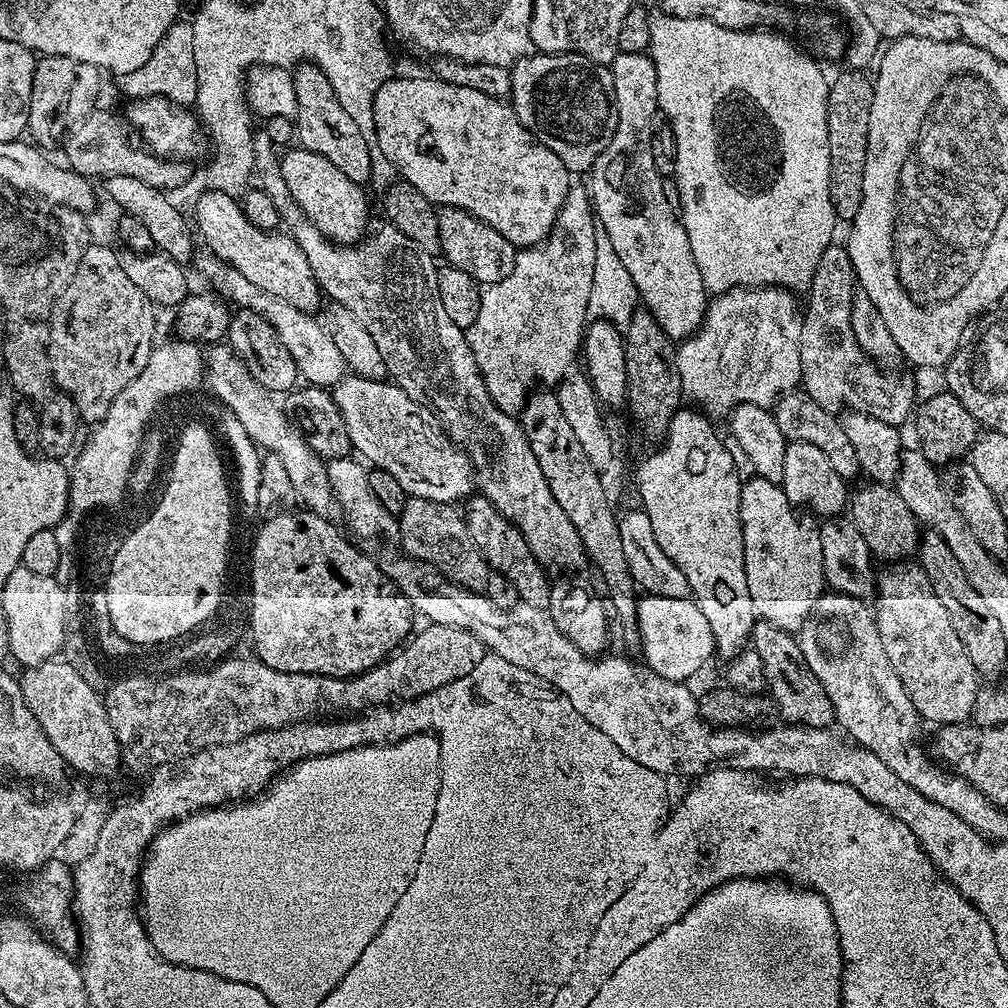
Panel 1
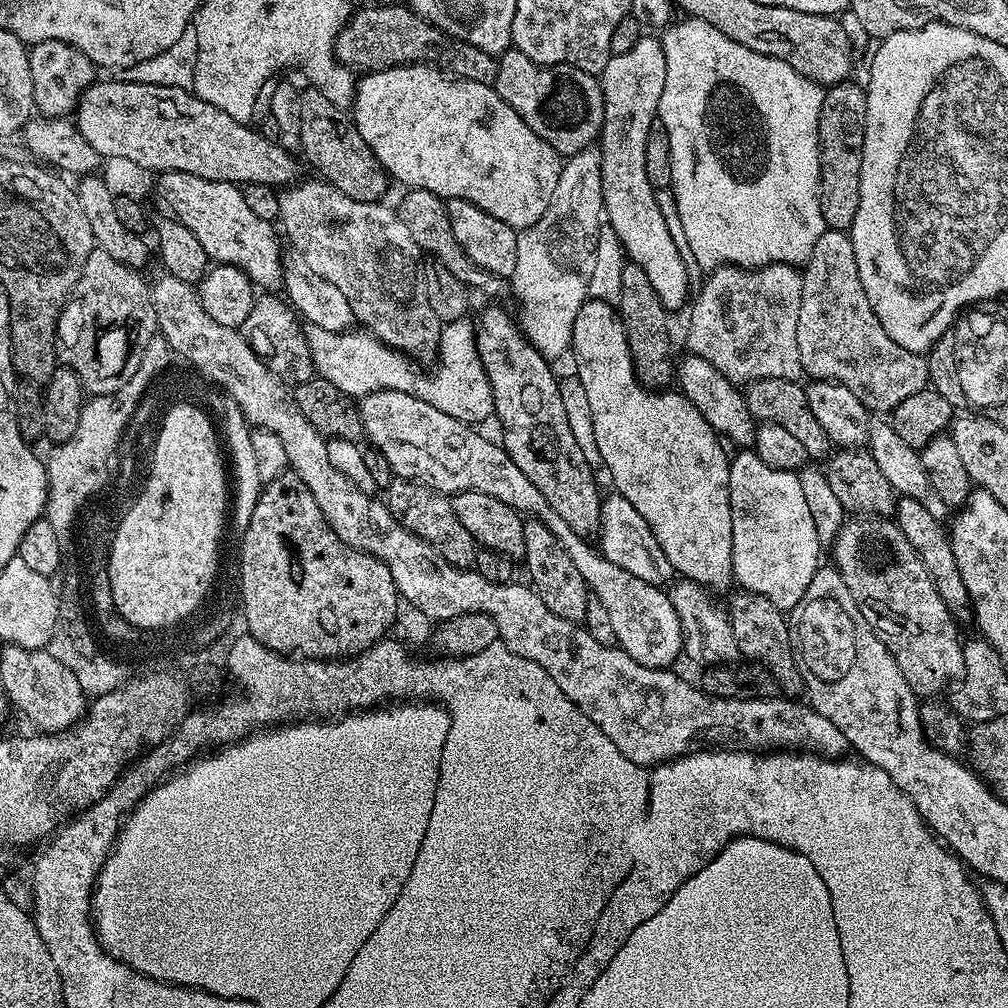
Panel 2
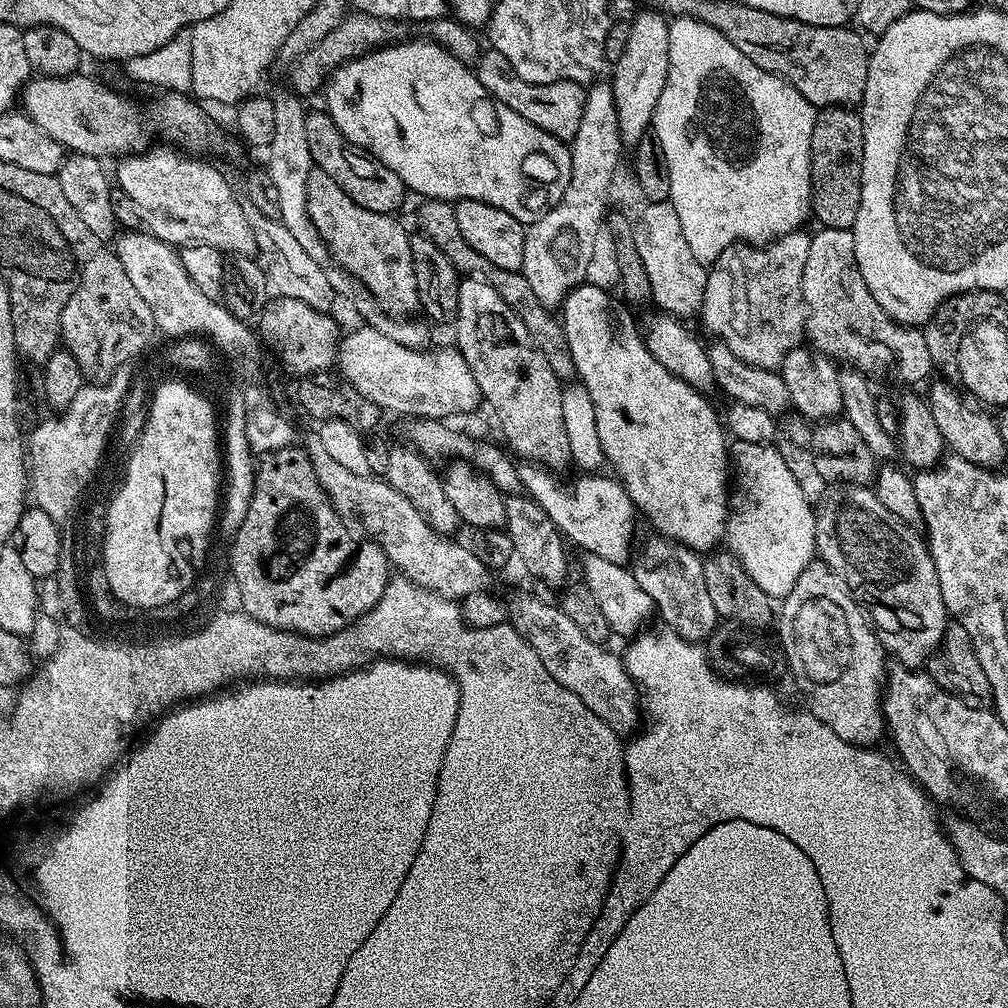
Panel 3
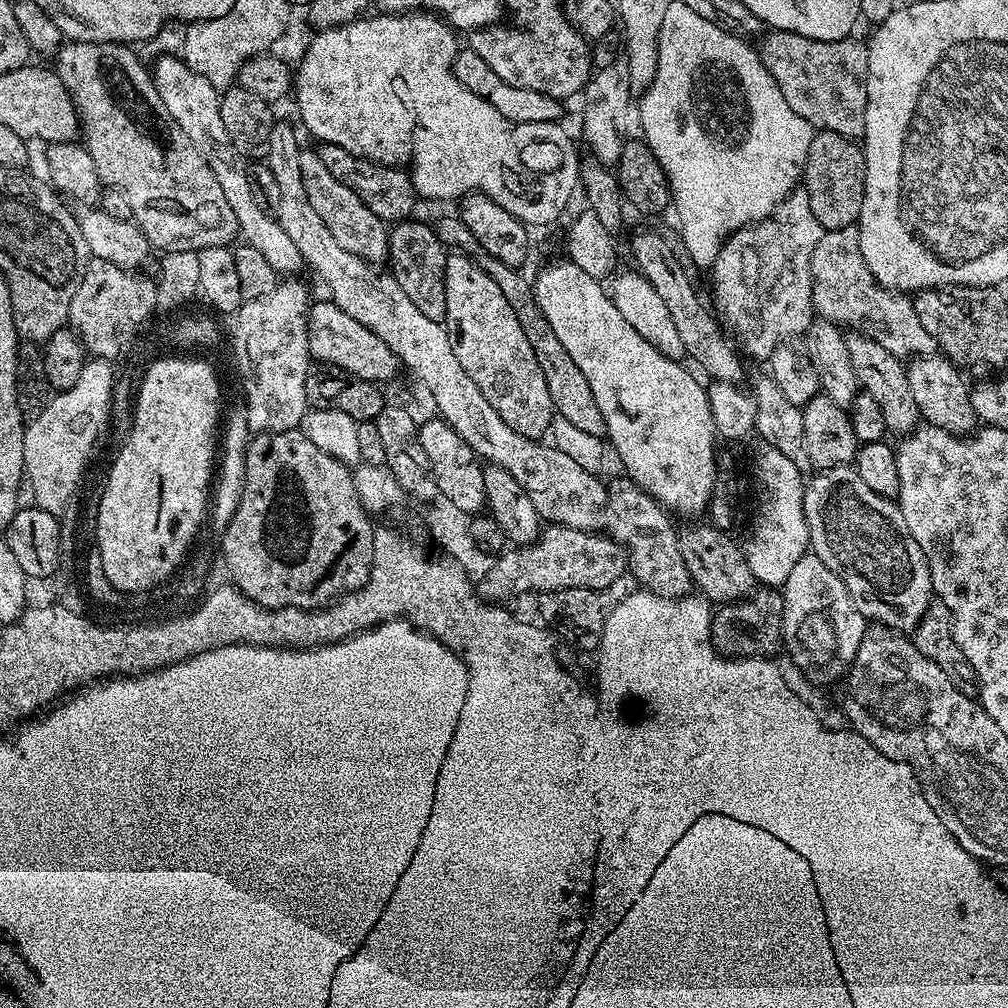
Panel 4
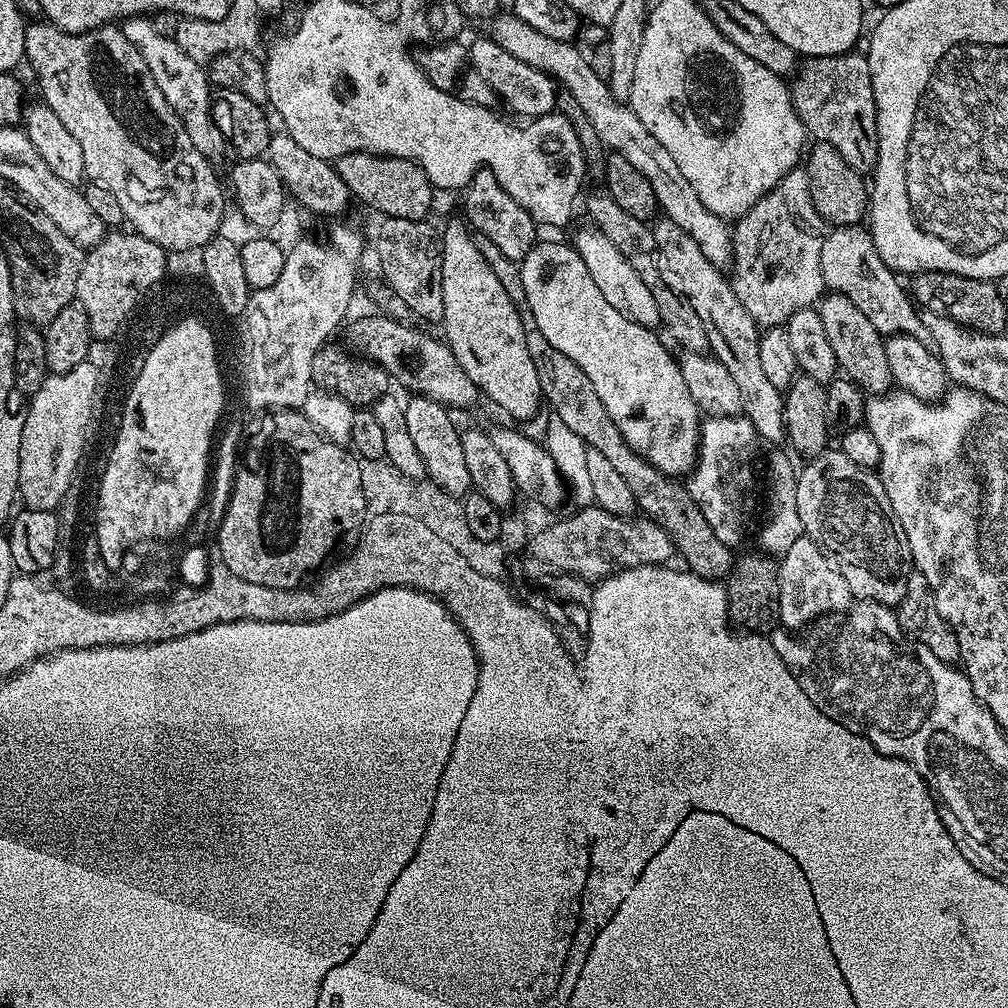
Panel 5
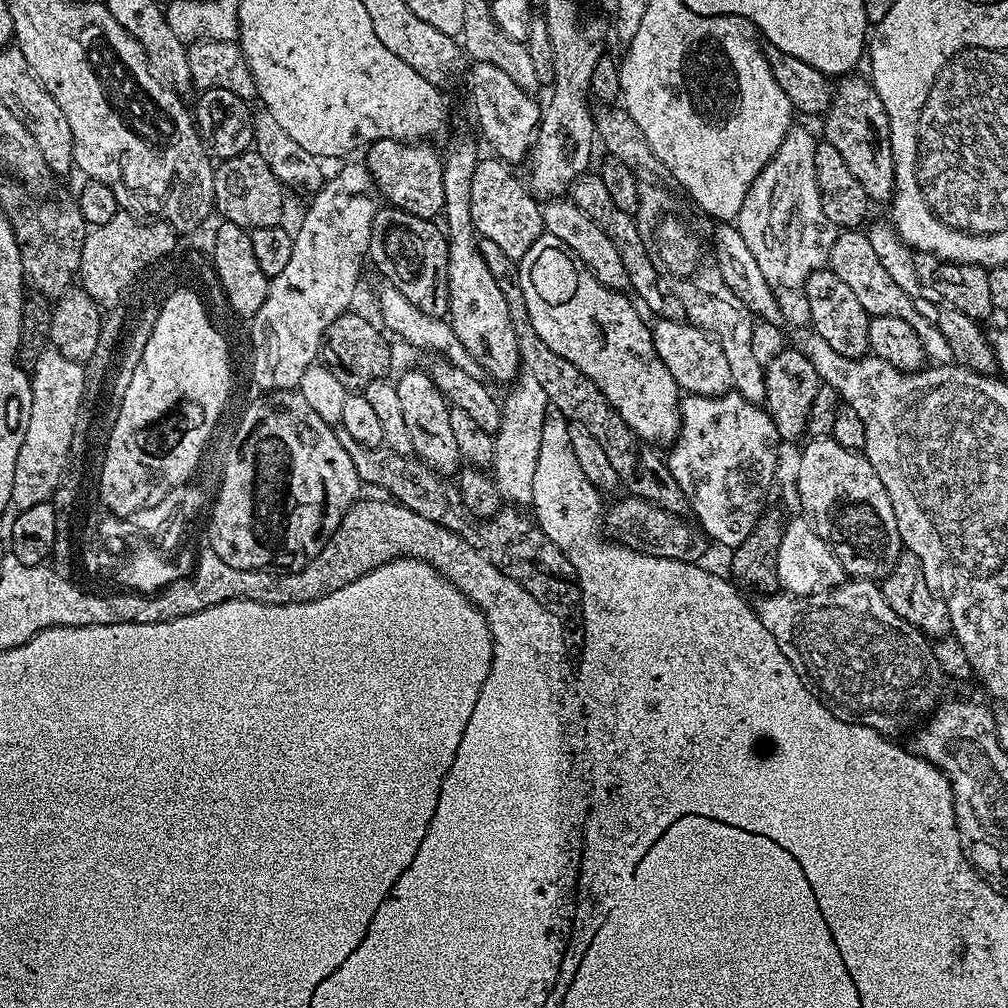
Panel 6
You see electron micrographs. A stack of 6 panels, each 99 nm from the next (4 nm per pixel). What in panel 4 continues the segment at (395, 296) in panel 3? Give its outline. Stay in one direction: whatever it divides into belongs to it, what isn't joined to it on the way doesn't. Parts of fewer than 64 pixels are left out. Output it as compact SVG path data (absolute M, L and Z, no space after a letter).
M304 150L301 151L300 157L302 183L306 186L310 206L318 210L318 215L322 217L322 222L326 222L330 234L334 234L334 238L343 248L350 250L350 254L362 258L373 266L383 265L388 260L389 225L380 220L378 214L374 214L374 210L370 210L370 206L366 206L366 202L362 202L362 198L354 194L354 190L350 190L350 186L342 186L342 182L338 182L338 178L334 178L334 174L326 170L319 151Z

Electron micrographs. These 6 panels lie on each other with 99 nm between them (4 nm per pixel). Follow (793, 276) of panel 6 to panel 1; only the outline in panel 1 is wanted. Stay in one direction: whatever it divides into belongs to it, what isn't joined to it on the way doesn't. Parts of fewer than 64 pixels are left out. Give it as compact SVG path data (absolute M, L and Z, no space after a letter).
M732 288L728 292L719 293L709 303L704 320L700 324L698 331L689 336L687 340L679 341L676 350L676 365L678 366L678 374L680 375L680 391L687 399L689 396L693 400L691 403L699 411L703 412L705 416L709 418L717 418L716 416L727 418L732 415L733 410L739 404L753 404L754 406L771 409L785 392L793 391L801 383L800 322L802 319L802 308L801 305L796 305L796 300L792 296L795 295L786 288Z

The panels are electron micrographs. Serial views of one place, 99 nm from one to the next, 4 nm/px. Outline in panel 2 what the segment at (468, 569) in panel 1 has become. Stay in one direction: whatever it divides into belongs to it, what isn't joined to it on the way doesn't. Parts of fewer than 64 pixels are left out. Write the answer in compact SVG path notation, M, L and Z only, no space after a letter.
M393 477L386 486L386 503L404 528L434 546L456 568L469 568L475 563L478 545L454 512L451 499L445 494L414 480Z

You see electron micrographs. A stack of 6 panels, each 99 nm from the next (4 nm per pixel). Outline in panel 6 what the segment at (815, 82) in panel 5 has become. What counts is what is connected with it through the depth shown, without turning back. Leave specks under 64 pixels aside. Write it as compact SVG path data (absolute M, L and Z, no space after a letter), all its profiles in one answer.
M857 74L841 76L835 81L832 93L832 105L823 113L823 139L838 154L842 154L850 174L862 182L869 201L891 201L896 191L894 182L894 154L890 146L890 118L886 114L886 106L882 106L882 98L878 98L876 87L871 79L864 80Z

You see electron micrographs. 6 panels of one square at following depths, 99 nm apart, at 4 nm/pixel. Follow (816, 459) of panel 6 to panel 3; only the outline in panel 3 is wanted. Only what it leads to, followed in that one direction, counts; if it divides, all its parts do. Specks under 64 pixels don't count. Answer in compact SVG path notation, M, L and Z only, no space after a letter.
M840 484L833 487L823 497L816 512L816 550L819 559L847 584L852 599L861 609L866 610L869 621L883 633L883 647L891 655L893 652L903 667L913 670L924 666L931 658L932 651L943 645L950 623L928 545L921 537L920 540L916 537L916 531L915 527L903 524L897 516L890 514L890 510L878 502L875 491L862 484Z

